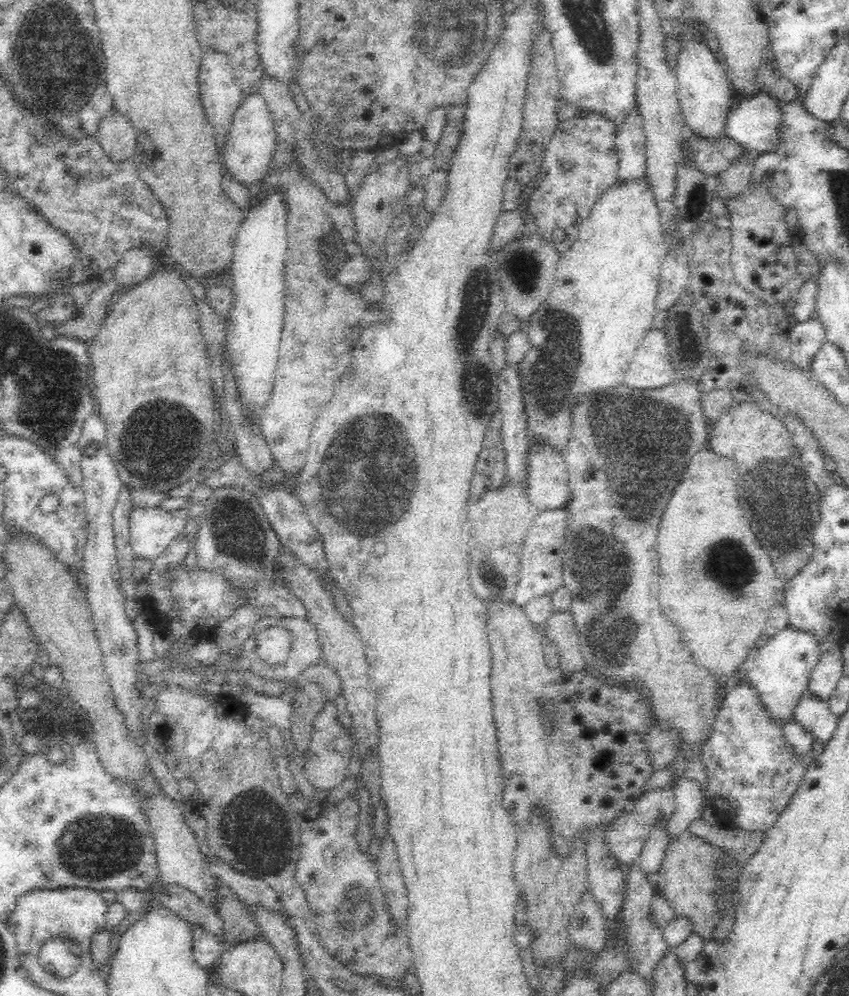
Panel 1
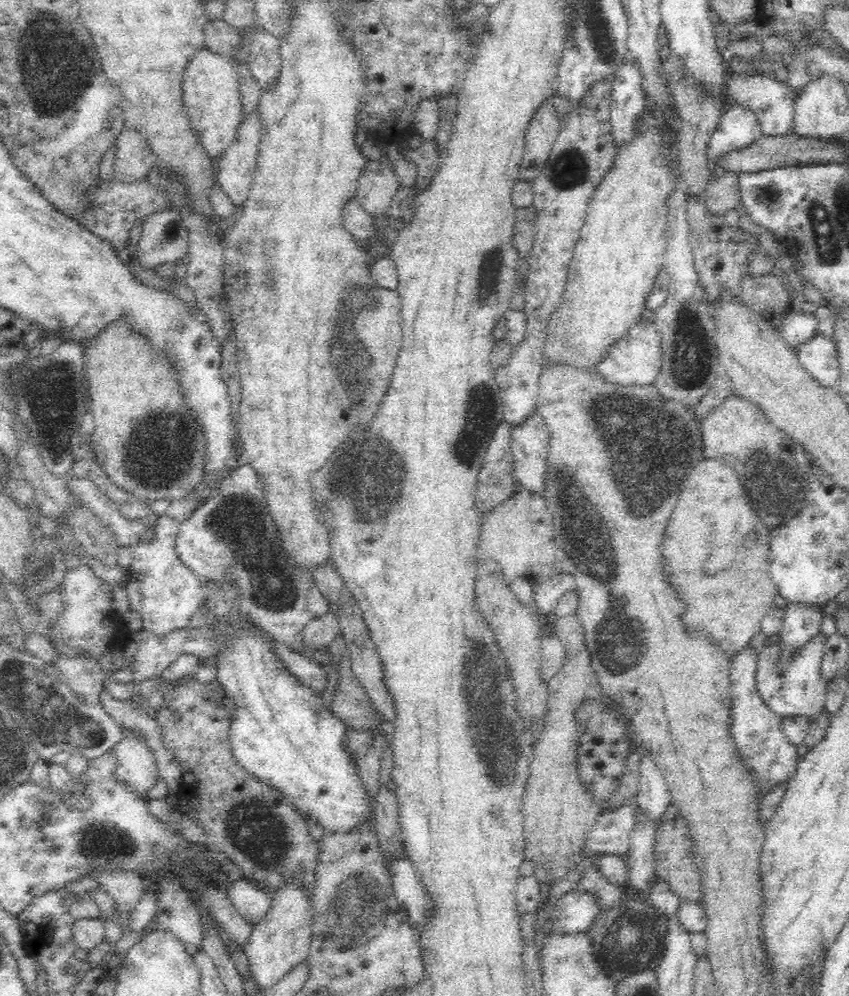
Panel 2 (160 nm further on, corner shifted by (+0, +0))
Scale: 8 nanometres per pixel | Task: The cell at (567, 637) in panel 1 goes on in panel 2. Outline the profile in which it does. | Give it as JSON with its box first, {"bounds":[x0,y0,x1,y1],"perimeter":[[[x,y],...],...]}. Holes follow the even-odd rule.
{"bounds":[520,615,602,900],"perimeter":[[[553,615],[551,617],[551,626],[548,626],[546,630],[546,634],[558,637],[563,642],[565,660],[558,672],[549,680],[549,709],[547,723],[545,724],[546,730],[539,740],[540,746],[538,746],[538,752],[536,752],[536,762],[529,767],[525,792],[521,800],[521,829],[524,846],[520,851],[522,851],[522,862],[530,863],[530,867],[532,867],[532,877],[534,877],[538,889],[541,890],[541,897],[547,900],[550,890],[554,888],[556,882],[562,882],[564,878],[568,878],[578,864],[584,864],[592,856],[592,852],[587,849],[585,844],[588,840],[589,832],[602,814],[602,808],[593,806],[590,803],[590,795],[585,794],[583,789],[575,782],[575,756],[573,756],[572,742],[572,738],[574,738],[574,721],[570,717],[570,712],[572,712],[574,702],[578,702],[584,696],[596,696],[598,692],[602,691],[602,688],[593,668],[588,664],[588,651],[583,646],[582,629],[575,615]]]}

